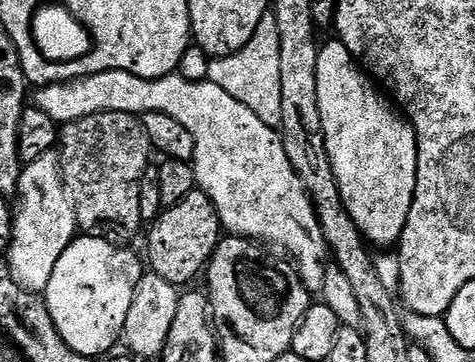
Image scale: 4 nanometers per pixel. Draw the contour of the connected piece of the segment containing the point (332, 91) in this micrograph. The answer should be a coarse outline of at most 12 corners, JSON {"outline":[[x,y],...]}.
{"outline":[[336,37],[315,65],[343,205],[400,244],[417,138]]}

